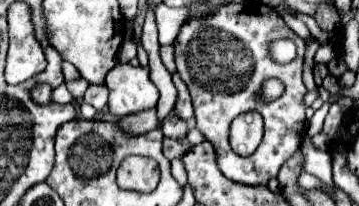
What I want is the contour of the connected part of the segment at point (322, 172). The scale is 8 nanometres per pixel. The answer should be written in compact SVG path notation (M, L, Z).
M305 136L303 144L301 144L301 152L305 154L305 172L317 176L321 182L325 182L327 186L333 187L329 154L317 150L315 146L311 146L311 138L309 136Z

